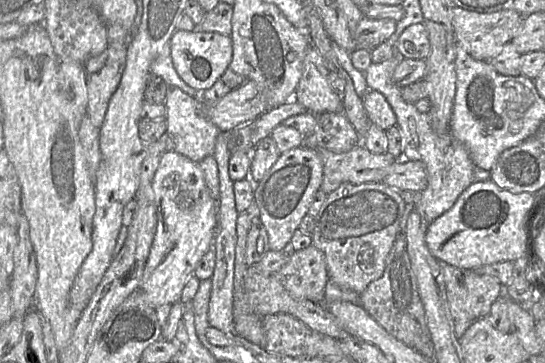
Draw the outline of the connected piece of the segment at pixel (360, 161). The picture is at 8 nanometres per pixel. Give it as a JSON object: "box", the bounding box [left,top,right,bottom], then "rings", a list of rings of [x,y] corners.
{"box":[304,143,397,194],"rings":[[[314,143],[304,145],[314,148],[323,164],[323,180],[319,192],[329,194],[343,183],[382,183],[389,168],[397,160],[392,155],[373,154],[363,145],[343,153],[334,153]]]}

